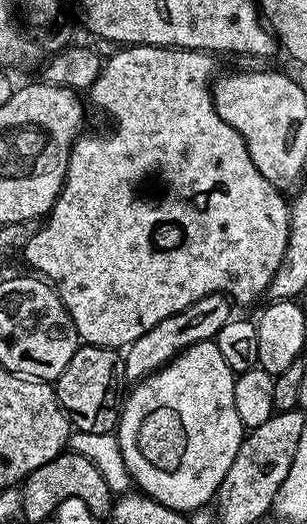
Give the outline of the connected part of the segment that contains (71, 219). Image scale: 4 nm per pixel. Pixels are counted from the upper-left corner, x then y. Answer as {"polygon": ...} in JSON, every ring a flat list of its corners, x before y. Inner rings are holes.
{"polygon":[[124,45,113,51,116,52,109,59,107,56,103,60,98,77,90,89,93,105,113,119,112,132,109,135,85,134,72,144,64,187,58,193,52,210,39,224,41,227,37,226,28,238,28,244,22,248,22,256,37,276,43,277,56,288,64,308,74,321,77,336,85,344,124,349,128,344,138,341,138,337,142,337,146,329,154,329,158,321,166,321,166,317,198,301,198,297,219,293,231,297,239,304,238,302,252,303,259,295,263,296,274,273,278,273,278,265,282,265,282,257,286,253,290,207,282,192,270,185,270,181,266,181,262,173,258,173,254,161,250,161,250,149,246,149,246,141,242,141,238,129,230,129,230,125,226,125,226,121,218,117,218,109,212,104,216,63,209,52,191,51,189,47,151,45]]}

